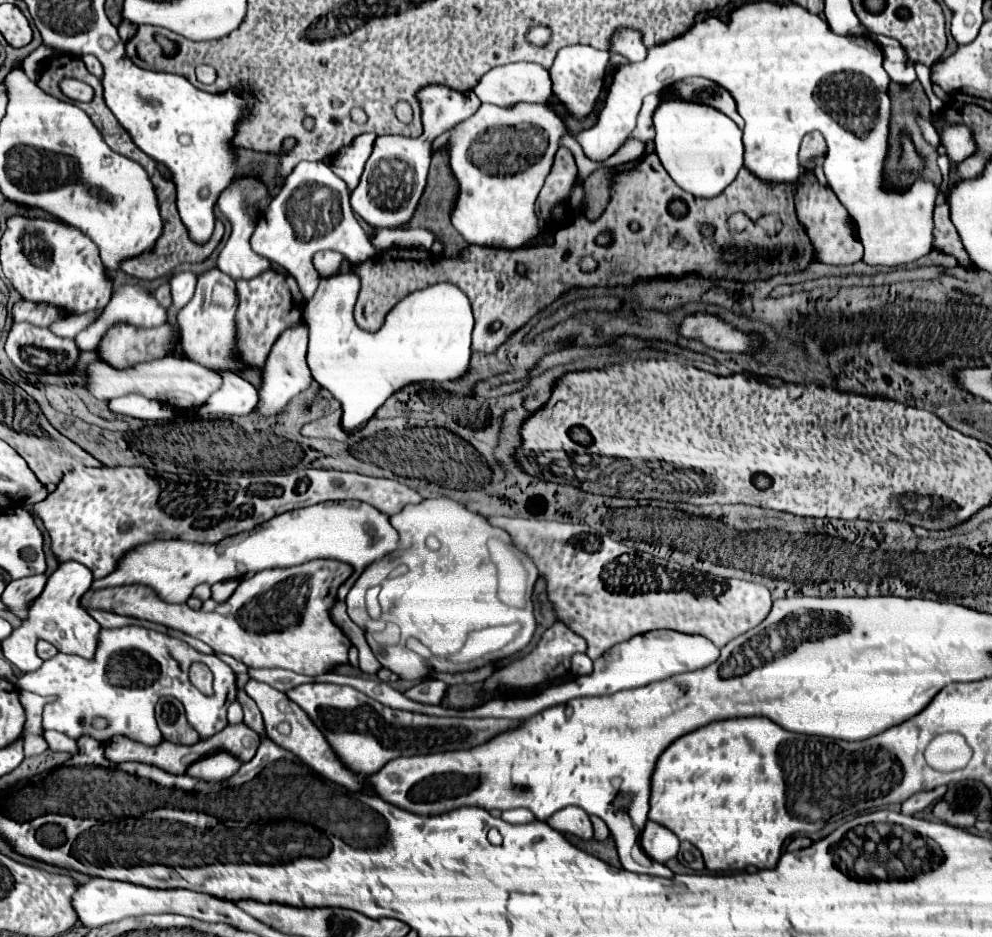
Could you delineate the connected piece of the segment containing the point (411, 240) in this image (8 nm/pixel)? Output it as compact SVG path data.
M376 229L372 243L382 249L420 247L428 251L434 243L434 233L428 229Z

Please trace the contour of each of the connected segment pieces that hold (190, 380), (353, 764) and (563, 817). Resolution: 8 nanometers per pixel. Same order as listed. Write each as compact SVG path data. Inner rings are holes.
M164 357L150 363L136 363L134 367L126 369L116 369L104 361L92 363L88 367L88 387L96 399L104 401L110 401L126 393L142 393L150 399L158 399L176 407L200 407L220 385L222 377L218 371L206 369L200 363L178 357Z
M306 683L298 689L286 693L294 703L298 703L310 719L318 725L326 739L330 739L332 749L338 757L350 765L350 769L370 775L376 773L386 761L402 755L426 755L454 749L468 749L486 743L490 737L514 729L520 721L504 719L462 719L462 717L432 717L422 713L390 709L356 689L332 685L332 683Z
M580 807L560 809L546 823L560 833L570 833L582 839L592 839L592 823Z

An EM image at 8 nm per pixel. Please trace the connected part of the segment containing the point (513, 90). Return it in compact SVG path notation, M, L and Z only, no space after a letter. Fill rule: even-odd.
M510 63L504 67L494 67L490 69L480 83L474 87L474 93L482 103L492 103L498 107L504 105L514 105L518 101L548 101L552 95L552 81L548 69L544 69L538 63Z

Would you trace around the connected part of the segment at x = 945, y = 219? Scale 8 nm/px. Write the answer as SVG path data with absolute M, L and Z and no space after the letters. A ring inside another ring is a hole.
M948 205L936 207L936 211L934 211L934 249L954 255L960 265L972 265L968 259L968 253L962 249L960 237L950 221Z

